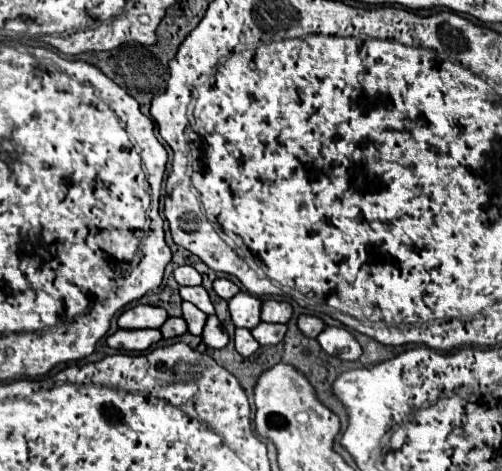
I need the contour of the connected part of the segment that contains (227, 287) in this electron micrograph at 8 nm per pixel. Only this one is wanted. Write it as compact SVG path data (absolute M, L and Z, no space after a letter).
M218 278L218 280L214 280L212 288L214 288L214 292L216 292L220 298L224 298L224 300L230 300L232 296L236 296L236 294L240 292L240 288L238 288L234 282L226 280L226 278Z

